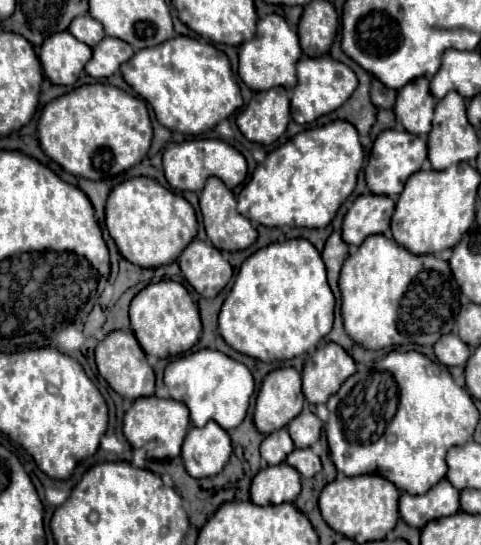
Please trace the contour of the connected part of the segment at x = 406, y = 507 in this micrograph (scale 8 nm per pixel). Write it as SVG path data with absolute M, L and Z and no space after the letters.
M440 480L430 492L422 496L412 496L412 494L402 494L400 496L400 518L414 528L424 528L430 520L452 516L460 510L458 504L460 492L448 482Z

